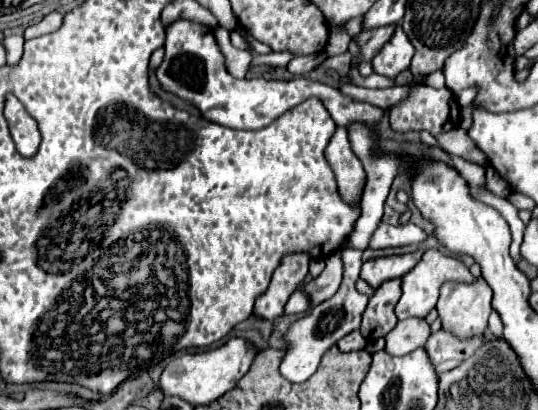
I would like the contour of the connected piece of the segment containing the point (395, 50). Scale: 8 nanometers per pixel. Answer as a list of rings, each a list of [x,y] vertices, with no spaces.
[[[401,24],[395,26],[395,36],[379,50],[379,54],[373,58],[373,70],[381,76],[395,78],[399,72],[409,68],[409,62],[413,58],[413,46],[407,40]]]

